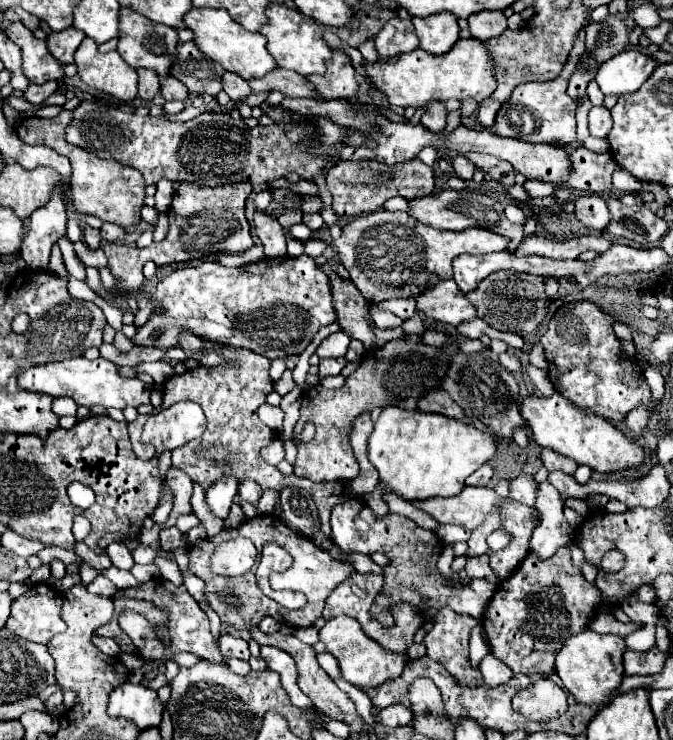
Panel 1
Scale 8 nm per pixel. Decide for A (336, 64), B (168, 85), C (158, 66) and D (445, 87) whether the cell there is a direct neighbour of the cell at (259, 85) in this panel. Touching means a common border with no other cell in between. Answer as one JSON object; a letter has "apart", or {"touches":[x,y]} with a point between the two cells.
{"A":{"touches":[314,87]},"B":"apart","C":"apart","D":"apart"}

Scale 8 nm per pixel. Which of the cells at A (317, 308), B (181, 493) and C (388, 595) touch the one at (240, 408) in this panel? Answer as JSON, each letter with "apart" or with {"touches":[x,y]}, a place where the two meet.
{"A":{"touches":[245,349]},"B":{"touches":[184,472]},"C":{"touches":[331,512]}}

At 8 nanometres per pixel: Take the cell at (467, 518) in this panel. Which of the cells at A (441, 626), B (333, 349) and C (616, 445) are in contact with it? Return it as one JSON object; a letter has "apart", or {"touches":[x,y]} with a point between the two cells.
{"A":"apart","B":"apart","C":"apart"}

